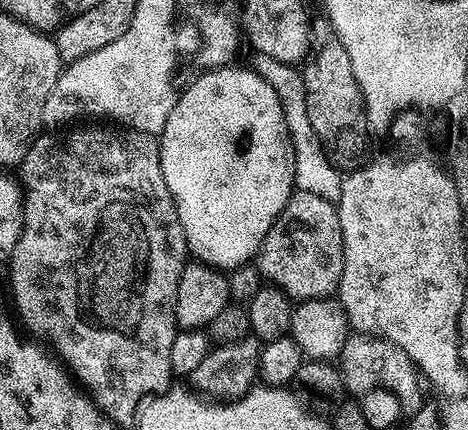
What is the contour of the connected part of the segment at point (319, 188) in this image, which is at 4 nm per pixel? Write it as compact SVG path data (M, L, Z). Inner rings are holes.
M255 52L252 57L252 68L259 77L264 78L265 82L273 87L281 102L282 113L285 114L285 126L289 130L290 144L293 146L296 189L337 204L343 193L343 176L340 169L327 155L320 136L310 123L302 71L296 65L279 62L277 58L272 58L269 54Z

